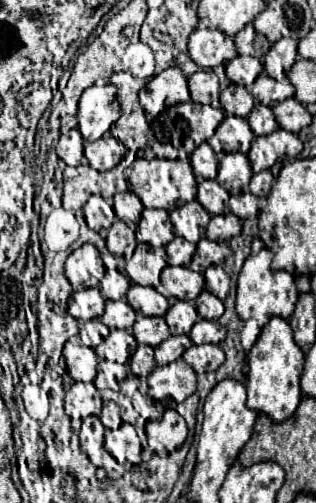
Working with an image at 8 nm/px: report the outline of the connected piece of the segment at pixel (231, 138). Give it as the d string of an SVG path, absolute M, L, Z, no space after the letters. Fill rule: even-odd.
M225 116L215 134L208 140L215 153L241 152L247 154L255 134L249 128L249 122L239 116Z

